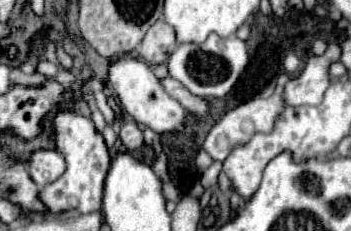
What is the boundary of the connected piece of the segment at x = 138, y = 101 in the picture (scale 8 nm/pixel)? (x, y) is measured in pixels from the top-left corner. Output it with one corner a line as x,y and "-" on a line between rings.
127,54
127,56
111,60
107,82
115,90
123,112
137,124
143,124
157,132
175,132
183,128
183,118
185,118
183,106
177,100
169,98
161,80
153,74
153,66
149,66
143,58
135,58

